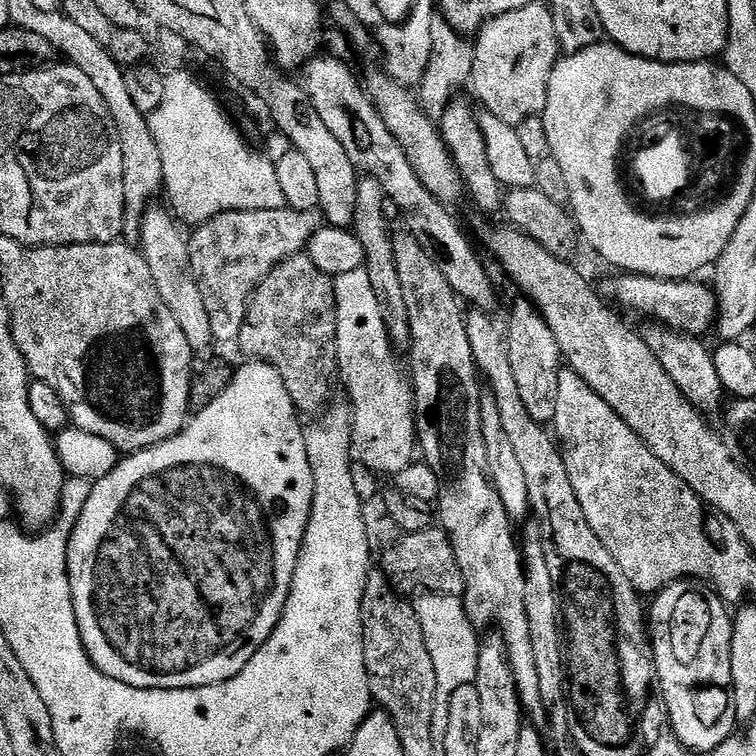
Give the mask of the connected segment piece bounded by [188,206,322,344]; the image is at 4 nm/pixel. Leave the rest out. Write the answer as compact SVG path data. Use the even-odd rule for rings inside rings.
M287 206L278 210L234 210L226 214L218 214L195 229L188 240L190 266L193 267L193 277L206 302L207 313L210 314L210 326L217 341L224 344L239 341L240 331L248 317L248 307L252 295L258 286L282 262L291 256L301 255L307 249L310 238L322 227L322 216L317 210L294 210Z

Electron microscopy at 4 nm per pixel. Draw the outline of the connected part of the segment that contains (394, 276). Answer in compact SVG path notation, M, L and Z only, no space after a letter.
M365 175L358 186L358 206L356 207L356 218L354 231L356 237L362 242L364 250L364 269L370 274L370 282L374 286L374 295L382 306L382 322L386 322L388 337L392 339L392 347L397 350L407 349L412 342L410 334L410 314L406 314L406 294L402 294L402 281L398 278L398 262L394 262L394 246L392 245L393 233L388 232L388 216L384 213L386 197L382 186L375 177Z

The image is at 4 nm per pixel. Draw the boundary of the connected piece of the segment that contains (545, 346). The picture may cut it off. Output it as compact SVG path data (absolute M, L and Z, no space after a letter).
M527 298L512 308L513 324L506 328L510 367L518 382L518 394L530 413L534 422L548 426L552 424L554 414L558 410L558 374L562 367L560 347L554 338L554 330L544 321L540 309Z

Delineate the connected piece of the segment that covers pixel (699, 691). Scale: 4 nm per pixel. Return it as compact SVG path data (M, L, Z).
M675 580L655 593L653 600L656 601L650 604L652 655L656 657L656 679L672 729L689 753L709 754L730 739L738 728L730 678L733 613L715 588L698 580Z

